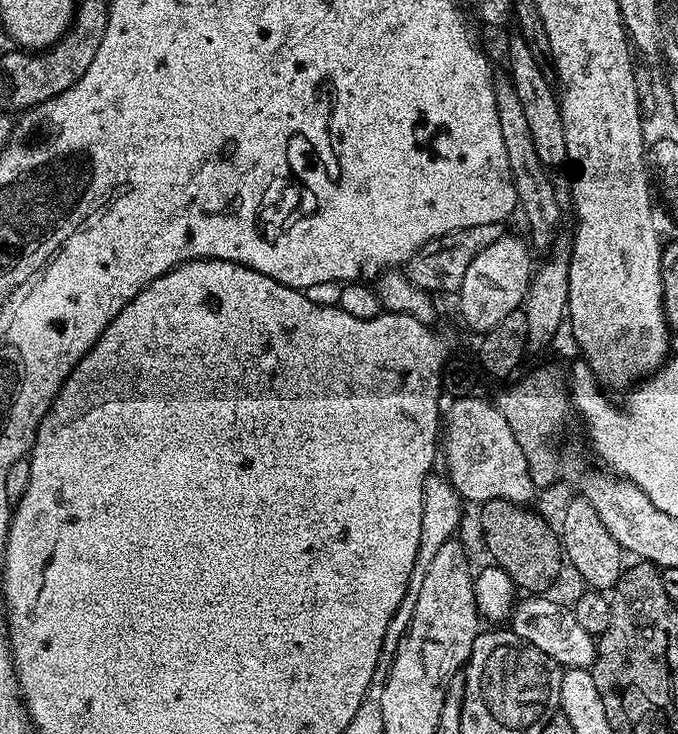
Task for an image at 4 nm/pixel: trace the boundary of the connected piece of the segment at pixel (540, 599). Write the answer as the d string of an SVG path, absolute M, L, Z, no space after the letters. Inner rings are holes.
M528 594L517 599L510 617L510 630L530 646L542 650L542 654L546 654L554 663L565 669L591 669L596 660L597 637L582 630L578 618L574 618L571 607L563 608L558 601L551 600L550 597L548 594Z

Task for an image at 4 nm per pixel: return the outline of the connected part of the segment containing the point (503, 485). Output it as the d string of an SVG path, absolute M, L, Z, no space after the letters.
M480 394L461 396L447 405L442 416L442 464L448 467L446 479L452 483L461 501L473 500L476 506L488 500L505 500L525 506L531 505L532 499L538 495L536 483L530 478L530 470L526 462L526 454L522 454L522 446L518 446L518 438L514 438L514 430L510 430L510 422L502 418L495 403L491 399L483 400Z

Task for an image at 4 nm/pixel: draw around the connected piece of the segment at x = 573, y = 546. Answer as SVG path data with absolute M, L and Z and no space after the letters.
M583 498L572 500L564 508L564 517L558 524L558 535L563 559L585 580L589 589L607 593L616 587L621 572L626 567L625 553L618 542L614 542L614 534L606 530L602 518L598 518L598 510L590 506Z

